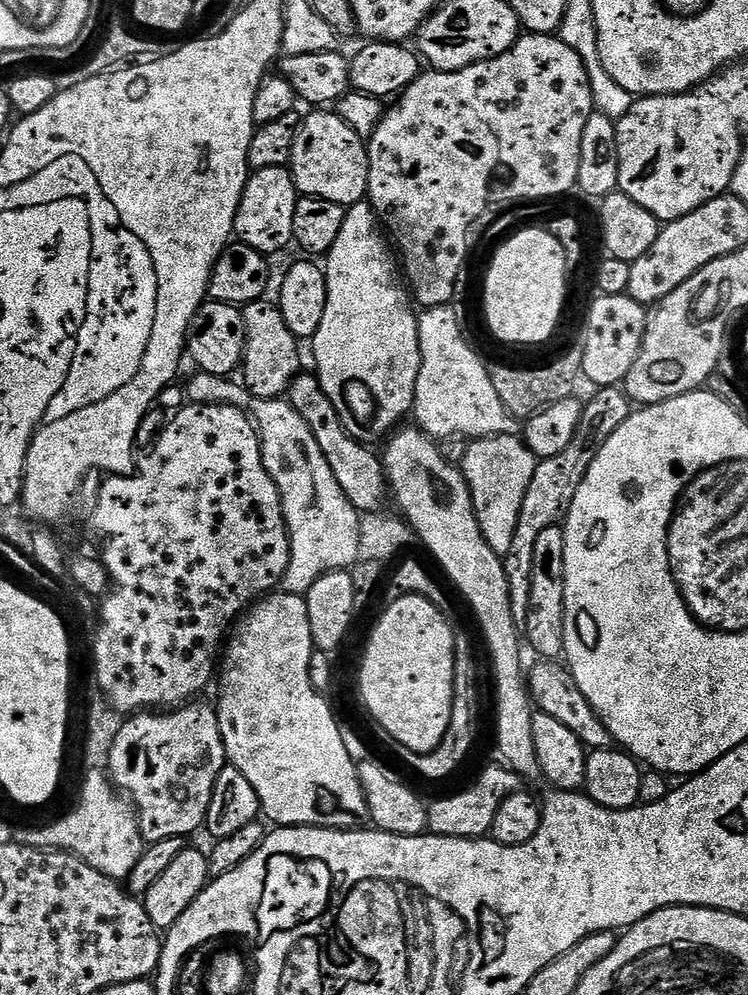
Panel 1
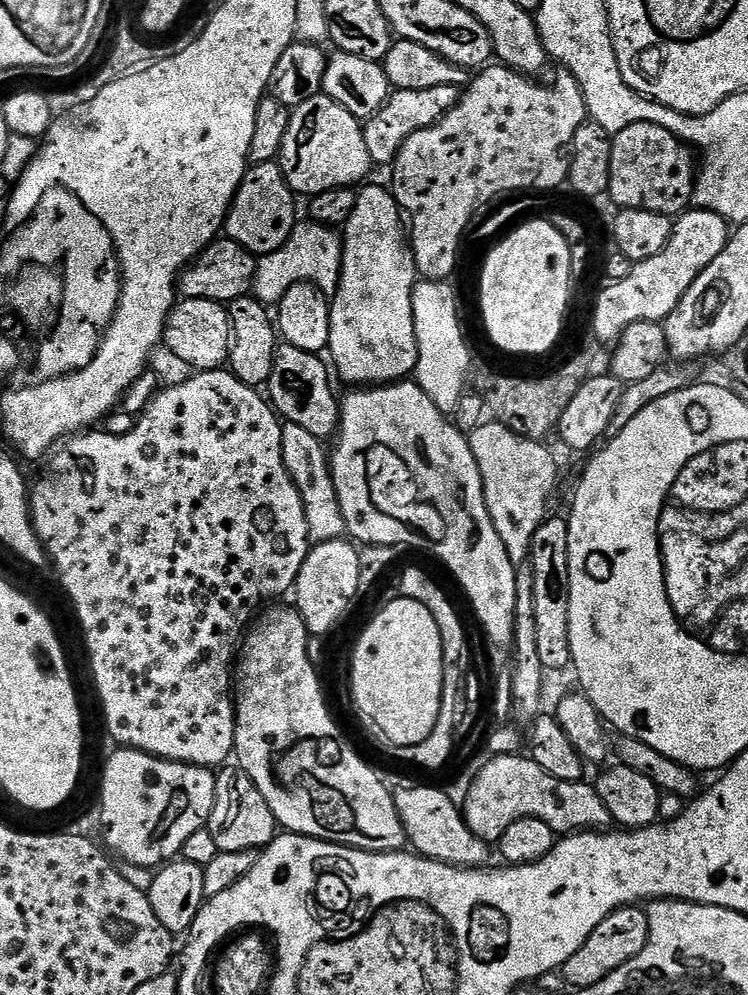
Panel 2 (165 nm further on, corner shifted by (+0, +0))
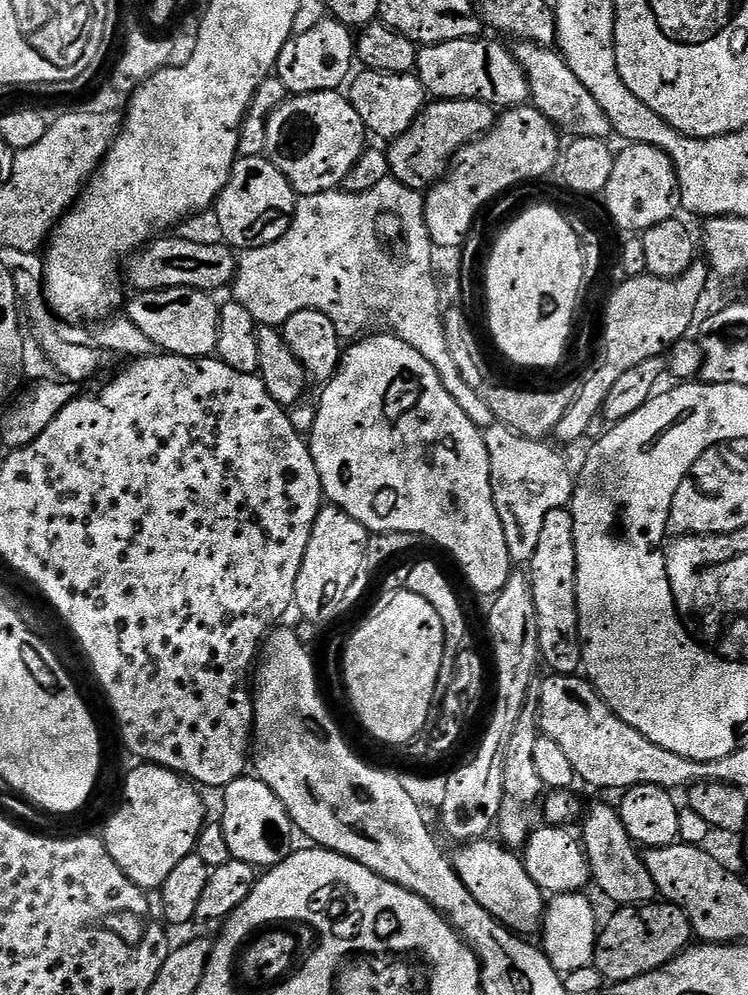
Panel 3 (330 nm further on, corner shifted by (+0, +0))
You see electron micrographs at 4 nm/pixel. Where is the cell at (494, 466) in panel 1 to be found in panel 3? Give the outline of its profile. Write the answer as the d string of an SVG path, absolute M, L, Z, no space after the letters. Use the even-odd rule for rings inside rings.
M497 423L483 429L483 433L486 450L490 454L490 482L494 494L494 506L498 510L498 518L502 518L502 534L506 534L506 550L510 550L513 565L531 565L546 514L550 514L550 510L568 508L571 505L574 491L573 473L568 473L567 462L544 440L531 440L510 431L506 425Z

